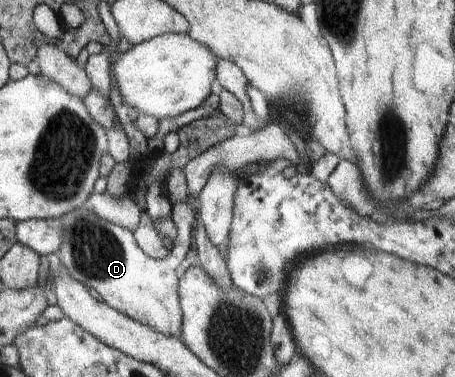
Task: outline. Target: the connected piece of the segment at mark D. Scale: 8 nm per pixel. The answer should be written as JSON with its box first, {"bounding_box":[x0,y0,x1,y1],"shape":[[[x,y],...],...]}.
{"bounding_box":[58,195,197,338],"shape":[[[190,195],[188,203],[176,202],[173,204],[171,218],[177,227],[177,238],[175,239],[174,247],[169,250],[169,254],[164,259],[157,260],[146,255],[138,247],[134,234],[130,230],[108,223],[84,207],[76,208],[61,217],[63,242],[58,255],[61,259],[62,267],[72,276],[72,279],[79,281],[87,288],[95,289],[110,307],[117,309],[124,315],[130,316],[138,323],[155,329],[161,334],[180,338],[183,313],[178,289],[181,276],[179,266],[184,261],[190,247],[190,231],[192,227],[196,227],[194,212],[197,213],[197,209],[197,198]]]}

